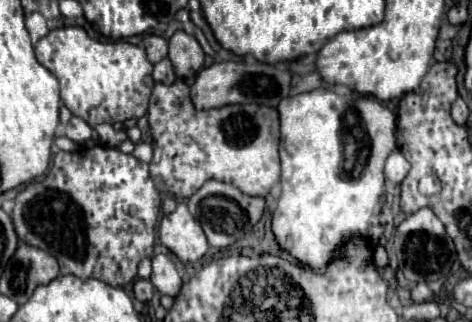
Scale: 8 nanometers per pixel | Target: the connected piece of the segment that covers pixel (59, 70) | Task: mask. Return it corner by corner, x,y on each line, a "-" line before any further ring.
62,27
62,29
52,29
46,37
42,37
34,45
34,52
37,61
40,61
48,71
56,75
60,81
60,97
64,105
80,119
84,119
90,127
96,127
100,123
118,123
118,121
128,121
128,119
140,119
148,111
148,101
150,93
154,89
154,79
152,79
152,63
146,59
146,51
138,45
132,45
128,41
110,41
110,43
100,43
96,39
90,39
82,27

